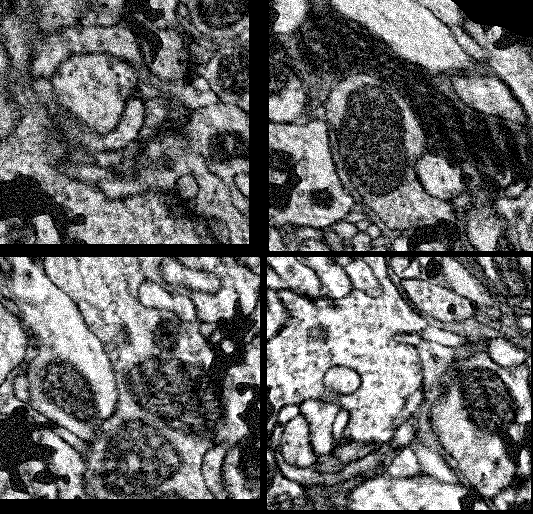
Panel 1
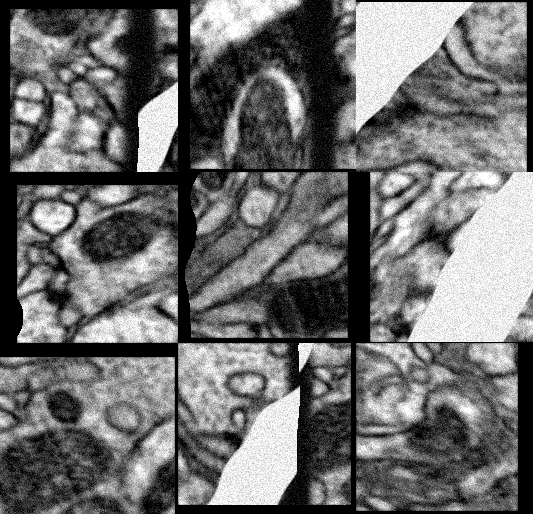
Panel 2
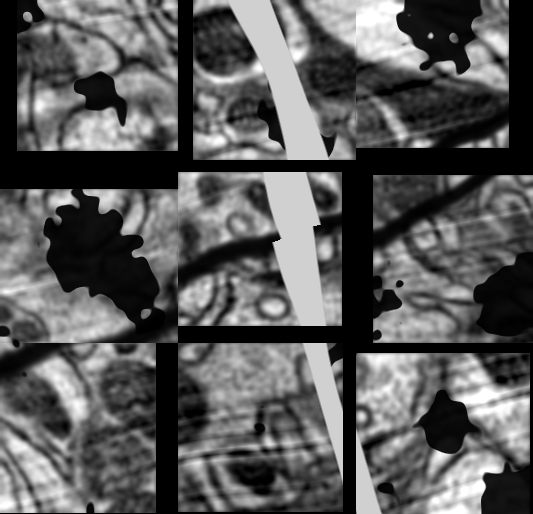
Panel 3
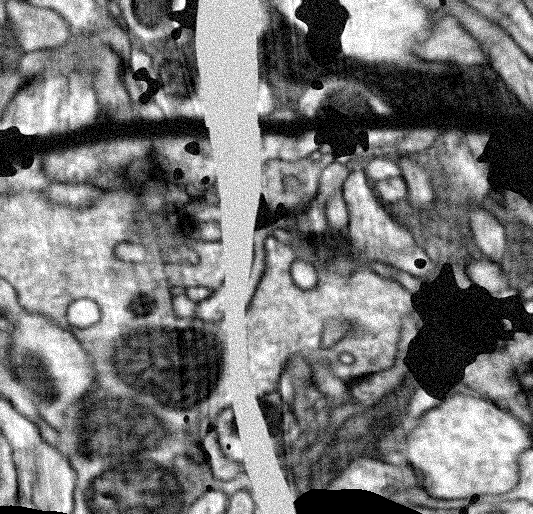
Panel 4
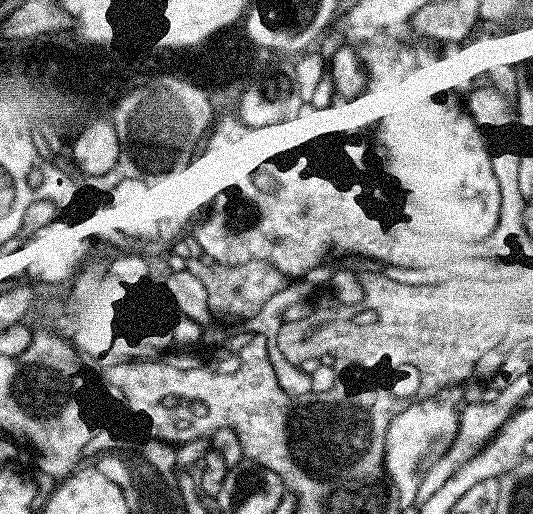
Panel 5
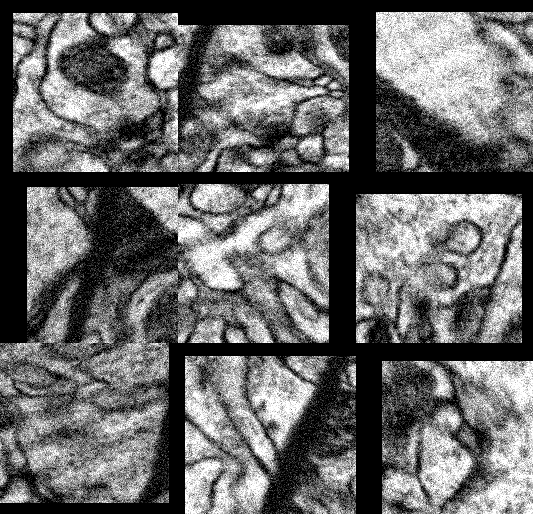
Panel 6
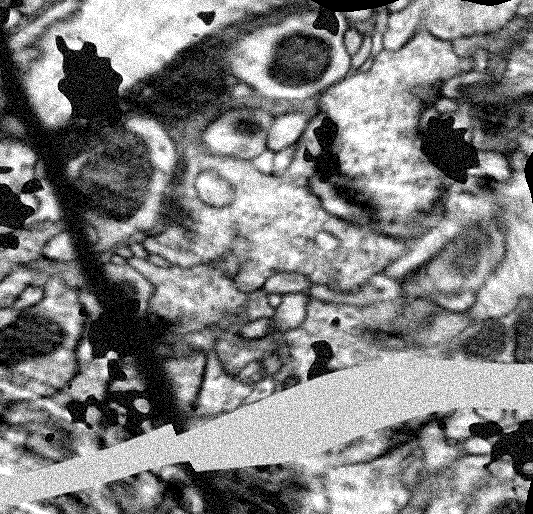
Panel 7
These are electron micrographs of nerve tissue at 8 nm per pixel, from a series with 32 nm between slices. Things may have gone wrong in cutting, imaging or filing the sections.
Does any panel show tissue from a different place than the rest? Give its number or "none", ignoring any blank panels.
none

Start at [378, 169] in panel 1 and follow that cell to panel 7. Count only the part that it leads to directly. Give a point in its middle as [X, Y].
[118, 186]

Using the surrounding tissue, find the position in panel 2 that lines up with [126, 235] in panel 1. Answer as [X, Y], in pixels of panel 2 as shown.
[468, 142]

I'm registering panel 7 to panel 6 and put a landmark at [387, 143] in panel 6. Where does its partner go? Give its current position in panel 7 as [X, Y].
[100, 160]

